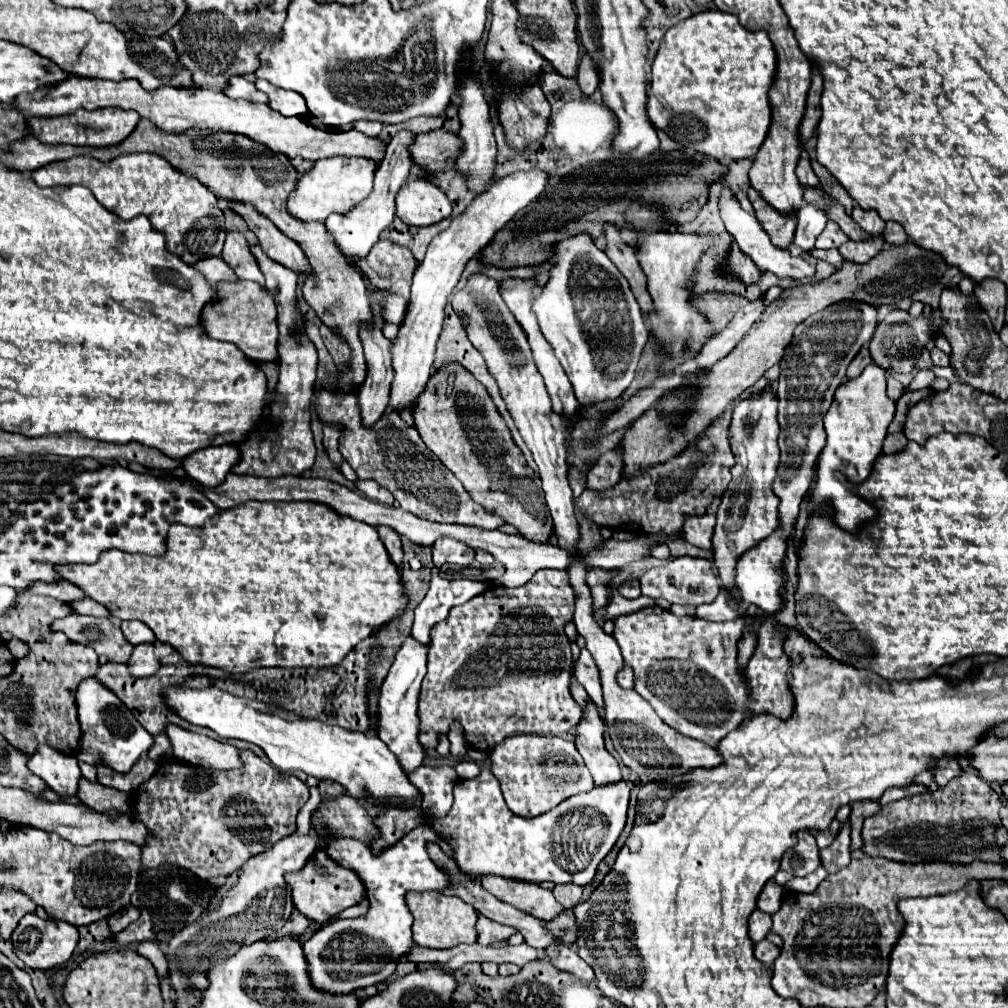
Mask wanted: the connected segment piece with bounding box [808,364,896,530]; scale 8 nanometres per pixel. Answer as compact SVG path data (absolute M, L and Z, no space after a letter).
M868 364L858 378L844 380L838 386L832 406L824 416L824 430L828 434L828 440L818 458L818 484L808 504L808 512L818 510L818 506L830 500L836 510L836 522L846 530L856 530L858 526L862 526L862 522L876 516L876 508L858 498L852 490L844 490L844 484L836 480L834 472L842 472L850 482L866 480L876 456L882 452L882 442L894 412L896 402L886 396L886 372L882 372L882 368L878 368L876 364Z

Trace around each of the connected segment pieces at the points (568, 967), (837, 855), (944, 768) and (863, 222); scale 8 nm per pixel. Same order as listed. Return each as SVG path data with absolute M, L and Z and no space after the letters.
M556 944L554 948L556 948L556 952L552 956L554 956L556 968L566 970L566 972L570 972L570 974L574 974L574 976L578 976L580 980L586 980L586 982L590 982L594 978L594 970L576 954L576 950L572 946Z
M850 820L840 826L840 832L834 842L828 848L820 850L820 858L822 864L826 864L828 872L836 872L838 868L850 864Z
M942 760L938 764L938 770L934 772L934 780L938 786L946 786L950 780L958 778L962 774L962 768L956 760Z
M854 208L852 210L852 218L854 222L868 234L880 234L884 230L884 220L878 216L878 212L874 210L862 210L862 208Z

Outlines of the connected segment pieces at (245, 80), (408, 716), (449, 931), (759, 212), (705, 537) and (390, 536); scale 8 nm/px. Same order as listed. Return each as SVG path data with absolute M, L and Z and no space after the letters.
M234 76L234 80L230 80L230 90L226 90L226 96L244 98L248 102L268 102L266 94L254 86L254 78L248 76Z
M406 636L404 644L400 646L396 660L388 672L388 676L384 678L382 686L380 686L380 698L378 698L378 738L384 740L390 748L390 752L394 752L398 756L398 760L402 760L406 772L416 770L418 766L422 766L424 762L424 748L418 744L418 694L420 694L420 684L426 676L426 654L428 654L428 646L418 642L416 638Z
M408 892L406 896L408 910L414 916L412 938L418 946L426 948L452 948L458 944L474 944L476 942L476 910L474 906L458 900L456 896L448 896L444 892Z
M754 188L748 190L748 198L756 210L756 218L760 220L762 228L768 232L770 240L774 242L774 246L778 248L788 248L792 238L794 238L794 230L796 230L796 214L782 214L776 208L772 208Z
M704 514L704 516L686 516L684 518L684 538L698 546L698 548L712 548L712 530L714 530L714 516Z
M378 528L378 534L380 534L380 540L384 542L386 550L390 552L402 552L402 544L400 544L400 536L392 530L392 528Z

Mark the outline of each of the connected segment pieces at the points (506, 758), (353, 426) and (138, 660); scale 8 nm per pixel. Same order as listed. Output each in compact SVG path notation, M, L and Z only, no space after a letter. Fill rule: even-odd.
M512 736L498 744L488 756L492 762L490 770L502 786L504 800L518 816L538 816L540 812L554 808L566 796L594 788L592 776L586 764L582 764L582 756L574 742L560 736Z
M334 372L328 374L326 382L320 388L314 386L316 414L322 424L340 428L340 454L344 456L344 460L348 460L348 464L352 462L352 468L358 478L376 480L380 486L392 492L392 496L406 512L412 512L418 518L468 524L486 530L494 530L504 524L504 520L490 516L490 512L486 512L470 498L470 494L462 488L460 480L452 476L450 470L428 450L418 430L408 426L398 412L386 410L374 426L364 426L358 404L358 388L342 392L338 388L338 382L340 374ZM440 496L446 500L438 500Z
M138 644L132 650L132 656L128 660L128 672L134 678L148 678L154 676L160 668L160 662L154 658L154 646L152 644Z

